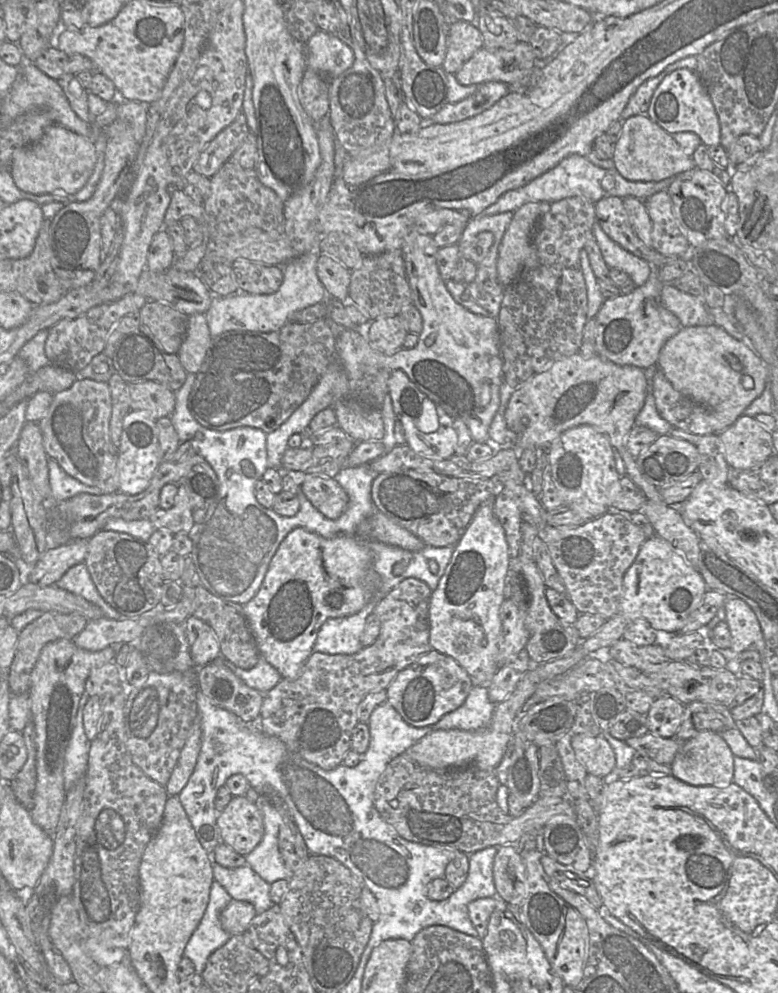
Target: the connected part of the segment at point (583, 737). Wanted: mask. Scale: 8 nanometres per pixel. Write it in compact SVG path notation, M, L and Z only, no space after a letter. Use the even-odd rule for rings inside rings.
M577 734L571 740L576 759L587 774L604 778L614 769L615 753L607 740L598 735Z

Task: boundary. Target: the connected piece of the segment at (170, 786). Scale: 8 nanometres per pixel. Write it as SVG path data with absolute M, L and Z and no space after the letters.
M198 716L192 724L186 743L181 750L178 762L165 786L169 796L178 796L186 786L197 763L201 744L202 729Z

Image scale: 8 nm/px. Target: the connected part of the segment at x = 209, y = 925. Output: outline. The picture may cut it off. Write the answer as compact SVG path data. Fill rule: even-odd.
M214 880L205 913L183 954L183 957L189 958L194 963L195 972L200 975L205 969L209 956L231 937L224 931L220 922L220 914L231 900L232 897L225 888Z

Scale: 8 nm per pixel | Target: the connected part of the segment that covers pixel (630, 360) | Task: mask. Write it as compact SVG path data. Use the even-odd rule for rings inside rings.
M651 266L647 281L624 296L605 299L596 314L596 352L602 358L617 365L630 365L641 369L657 364L660 351L671 337L682 328L678 317L661 303L664 284L658 277L658 269Z

